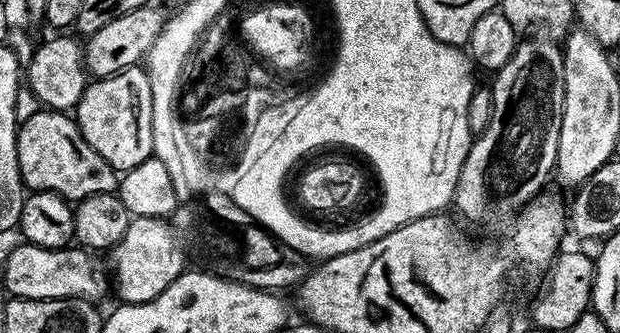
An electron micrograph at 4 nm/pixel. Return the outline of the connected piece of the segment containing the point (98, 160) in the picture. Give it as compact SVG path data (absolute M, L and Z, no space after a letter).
M41 108L18 126L16 147L20 179L29 191L45 190L69 200L79 200L95 194L111 194L117 189L118 172L86 144L75 117L67 113Z

